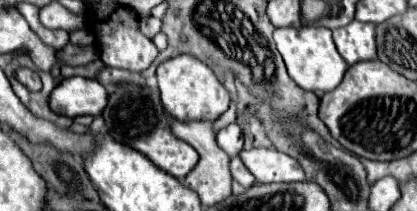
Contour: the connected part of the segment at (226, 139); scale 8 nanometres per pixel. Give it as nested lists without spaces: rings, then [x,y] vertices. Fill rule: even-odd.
[[[232,122],[230,126],[222,128],[222,130],[218,132],[218,136],[216,136],[216,142],[218,142],[218,146],[220,146],[230,158],[236,156],[236,154],[242,150],[242,146],[244,146],[244,138],[242,138],[240,126]]]

